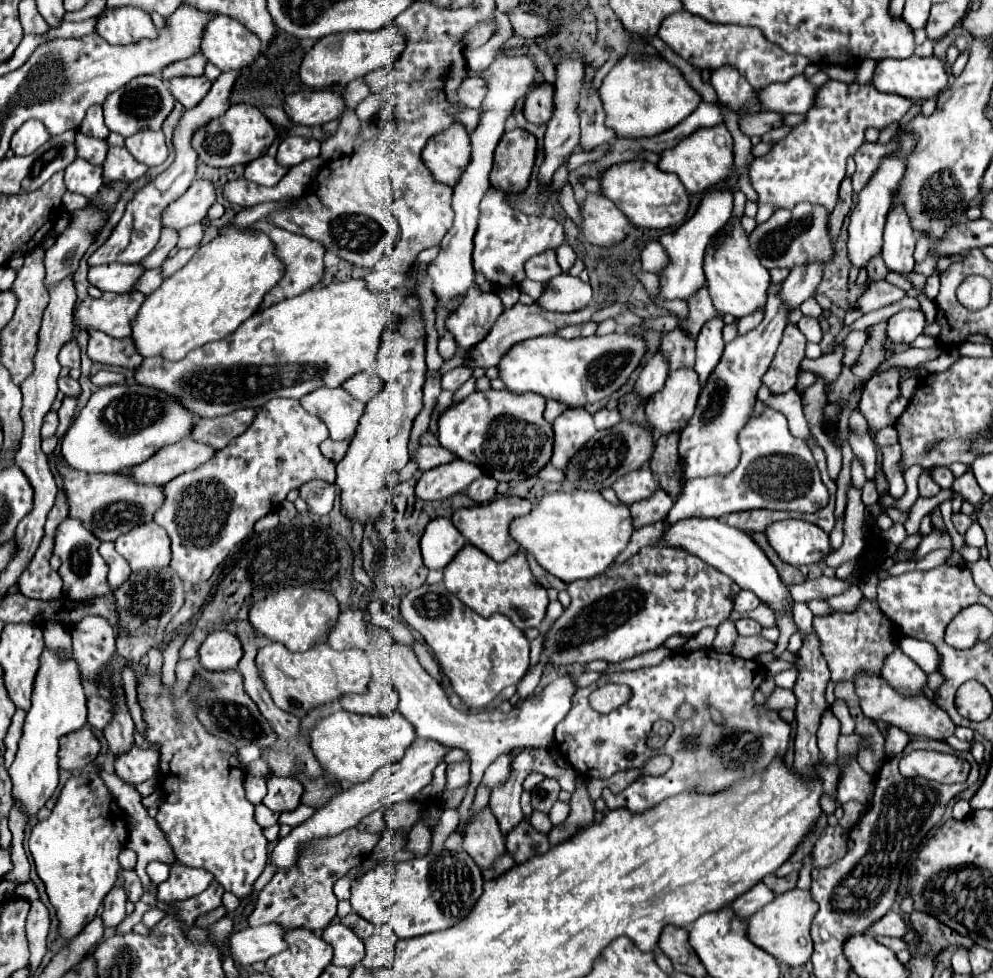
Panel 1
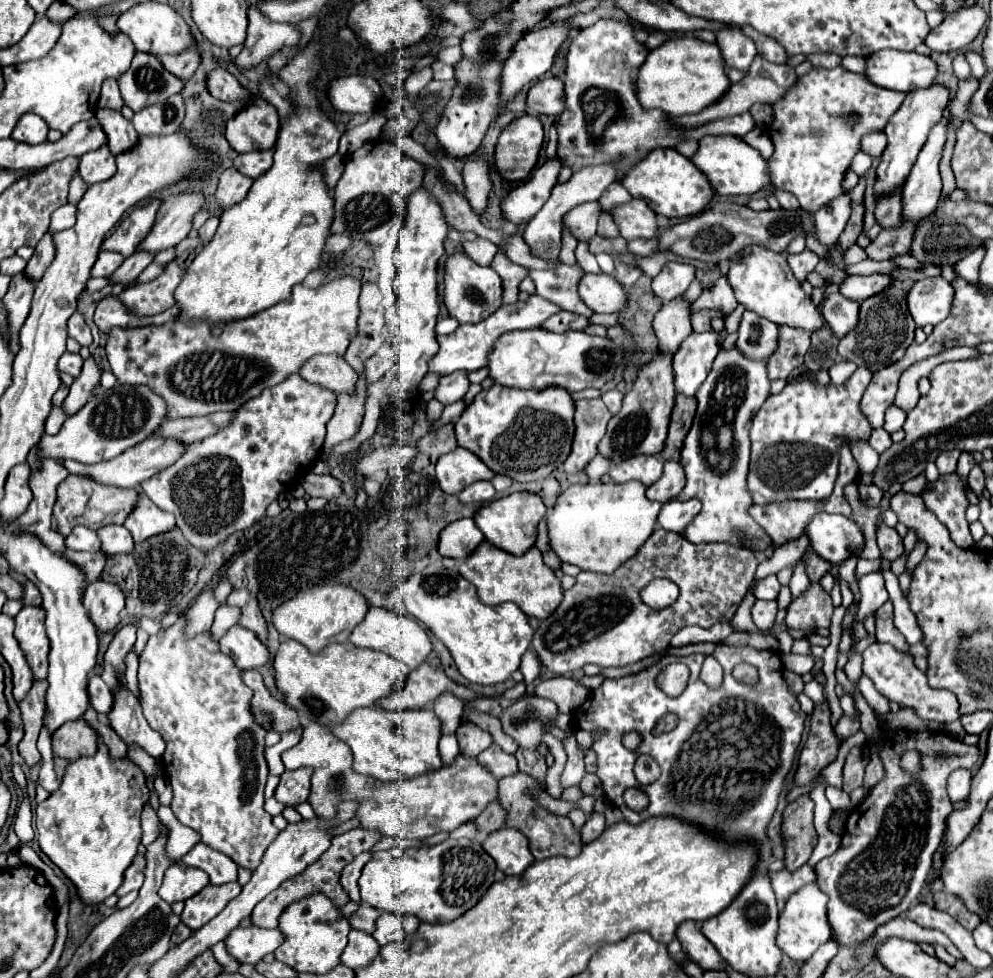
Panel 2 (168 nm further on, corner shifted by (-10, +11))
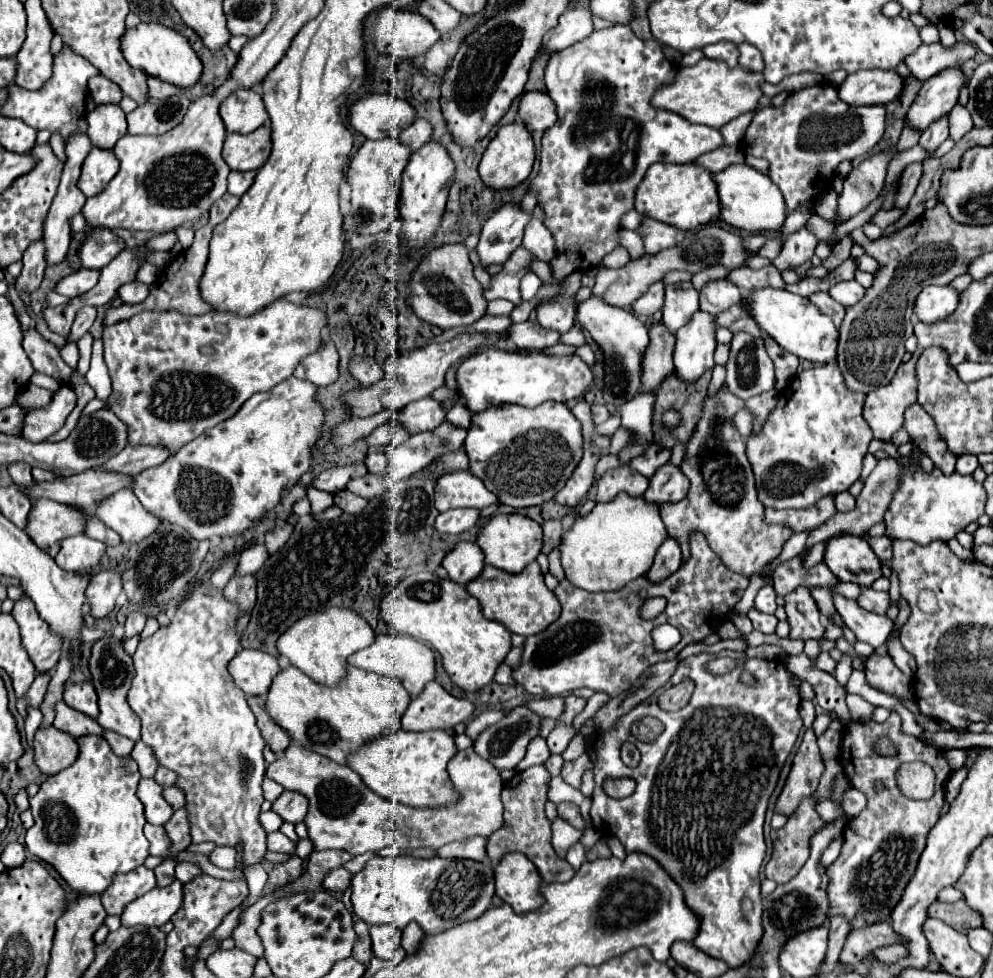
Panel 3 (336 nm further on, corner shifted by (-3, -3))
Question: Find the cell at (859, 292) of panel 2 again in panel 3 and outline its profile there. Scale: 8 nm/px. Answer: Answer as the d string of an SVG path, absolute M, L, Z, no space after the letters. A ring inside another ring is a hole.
M840 281L840 283L832 285L828 293L830 293L838 303L842 303L844 307L850 307L850 305L856 305L856 303L864 297L864 291L866 291L866 289L864 289L860 283L856 283L856 281Z

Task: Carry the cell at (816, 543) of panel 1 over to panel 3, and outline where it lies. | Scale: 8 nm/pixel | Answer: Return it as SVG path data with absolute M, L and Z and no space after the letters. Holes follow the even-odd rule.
M854 535L832 537L826 545L824 563L840 581L858 583L862 587L870 587L878 577L882 577L880 559L866 539Z

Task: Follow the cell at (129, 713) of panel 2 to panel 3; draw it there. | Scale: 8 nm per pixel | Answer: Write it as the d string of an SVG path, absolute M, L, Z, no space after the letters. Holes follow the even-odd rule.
M106 633L102 639L98 639L92 645L92 655L88 661L88 669L92 675L92 685L98 693L98 705L100 705L100 715L98 723L104 729L116 731L132 741L140 739L140 719L138 715L130 709L126 695L134 679L134 661L132 657L124 651L124 639L116 639L112 633Z

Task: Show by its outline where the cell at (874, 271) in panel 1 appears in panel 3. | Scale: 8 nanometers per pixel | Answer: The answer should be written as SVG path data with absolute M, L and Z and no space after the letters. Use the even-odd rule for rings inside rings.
M910 163L904 167L902 171L902 179L900 179L900 189L896 195L896 207L908 207L918 181L922 177L922 163Z

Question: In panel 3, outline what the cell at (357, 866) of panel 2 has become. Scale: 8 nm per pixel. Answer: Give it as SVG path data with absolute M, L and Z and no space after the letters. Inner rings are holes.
M344 868L330 871L323 881L323 888L331 893L341 893L349 887L353 875Z

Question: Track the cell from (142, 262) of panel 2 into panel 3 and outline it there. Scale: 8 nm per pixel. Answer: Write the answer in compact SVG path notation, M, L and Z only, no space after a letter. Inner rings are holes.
M84 307L84 311L78 311L76 321L72 325L72 331L70 331L66 343L76 343L90 327L92 327L92 309L90 307Z

